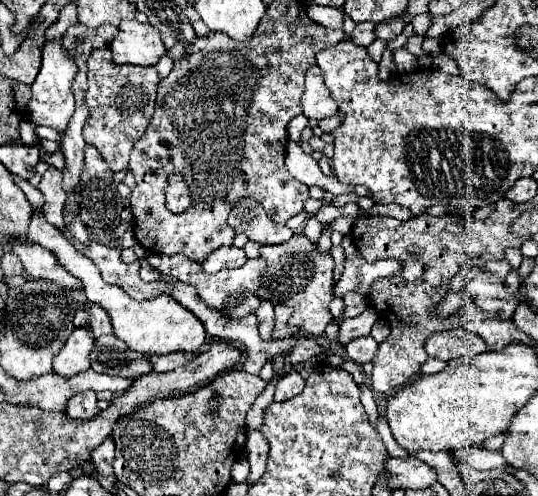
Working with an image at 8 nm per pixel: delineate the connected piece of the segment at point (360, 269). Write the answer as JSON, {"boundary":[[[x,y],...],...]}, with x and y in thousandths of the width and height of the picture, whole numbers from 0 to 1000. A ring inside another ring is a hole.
{"boundary":[[[641,476],[634,496],[641,500],[641,544],[630,560],[630,569],[619,581],[619,597],[638,597],[645,589],[664,589],[675,593],[678,605],[690,597],[690,577],[723,552],[742,552],[745,528],[734,520],[719,524],[701,524],[697,532],[686,532],[671,520],[664,500],[656,496],[656,480]]]}

